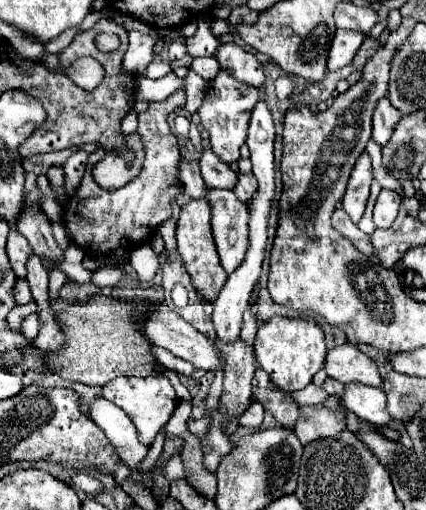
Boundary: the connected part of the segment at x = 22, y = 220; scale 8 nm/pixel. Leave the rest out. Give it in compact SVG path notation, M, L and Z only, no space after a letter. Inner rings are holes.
M23 208L19 212L17 230L23 232L23 236L29 240L35 254L39 254L41 258L43 256L53 258L55 260L53 268L57 268L57 262L61 260L63 250L57 246L51 234L51 220L43 212L27 212L27 208Z

